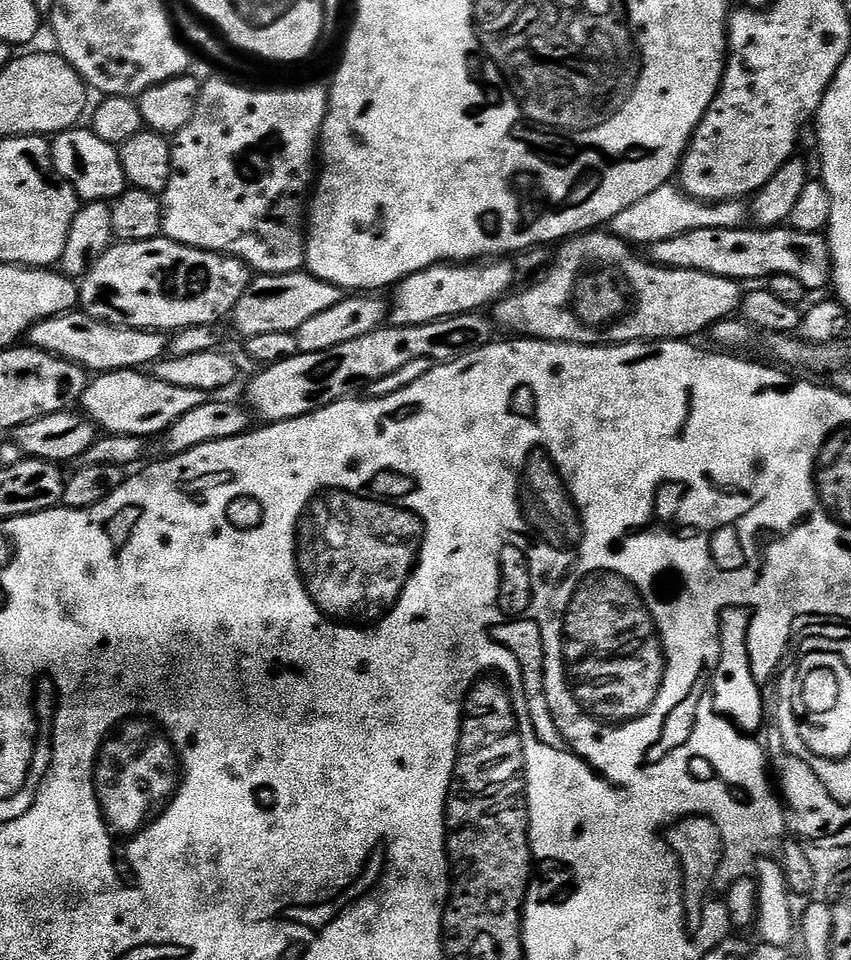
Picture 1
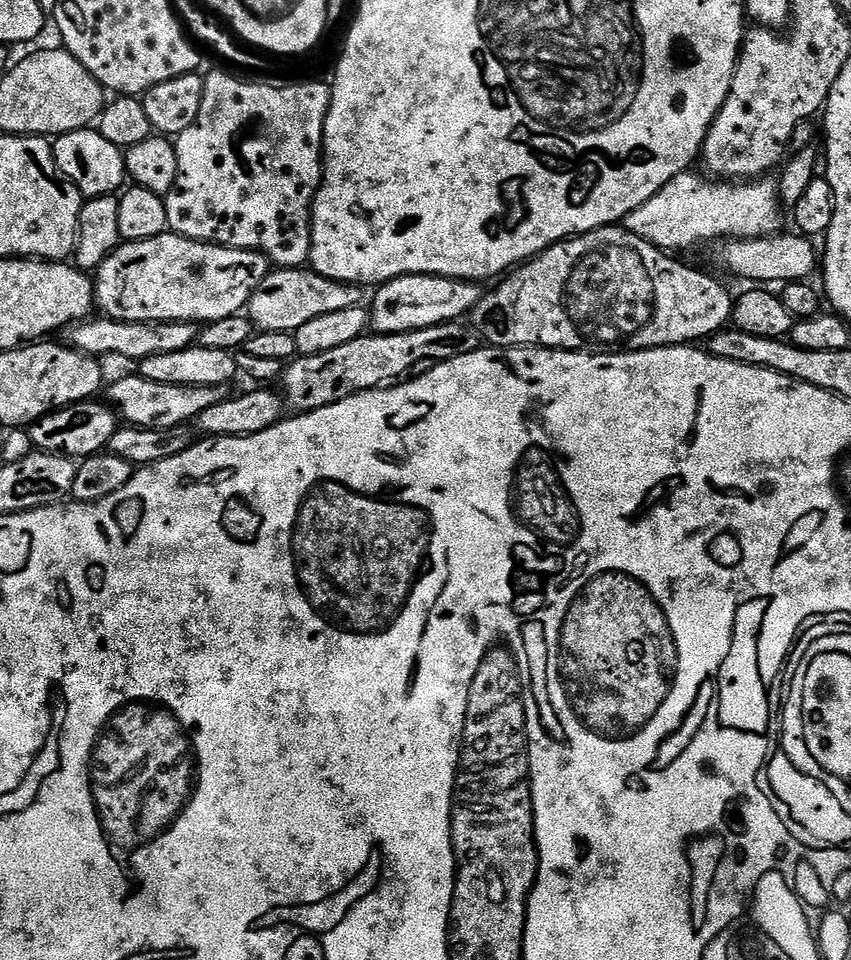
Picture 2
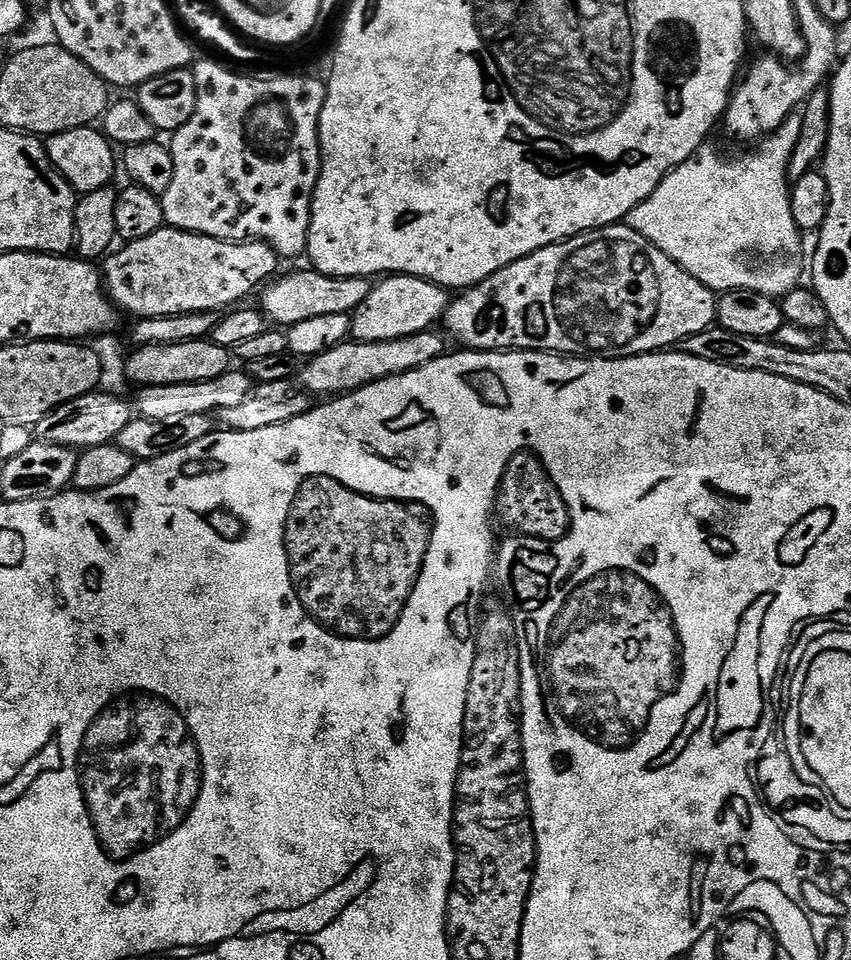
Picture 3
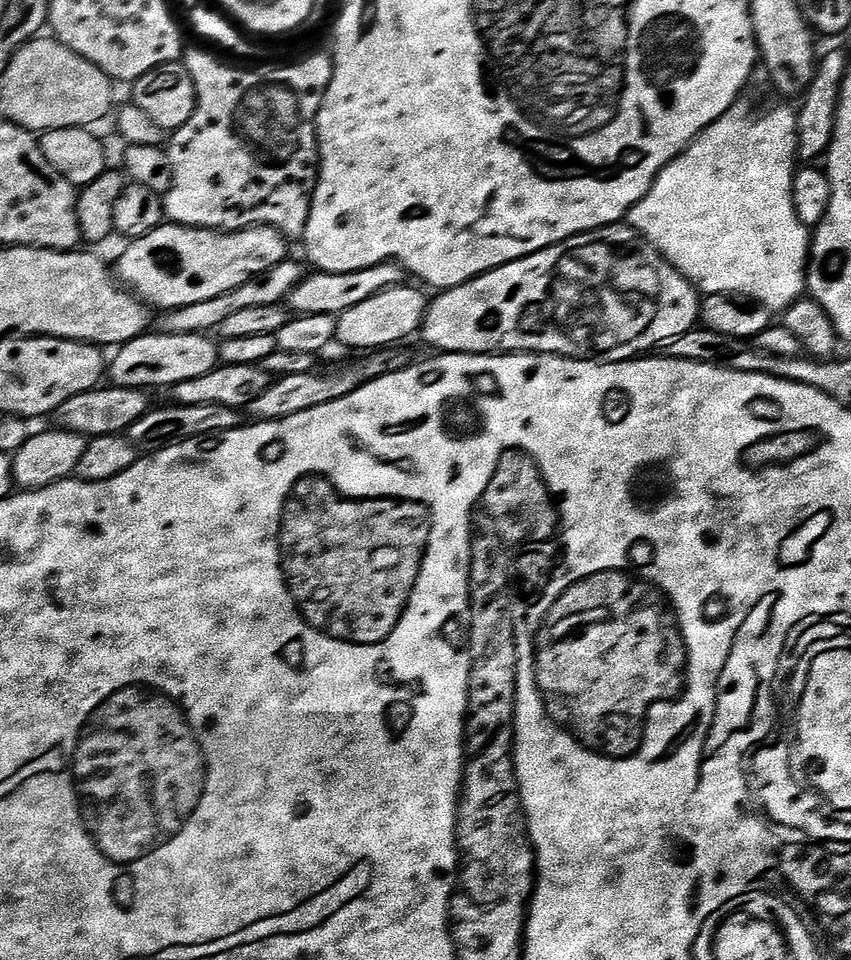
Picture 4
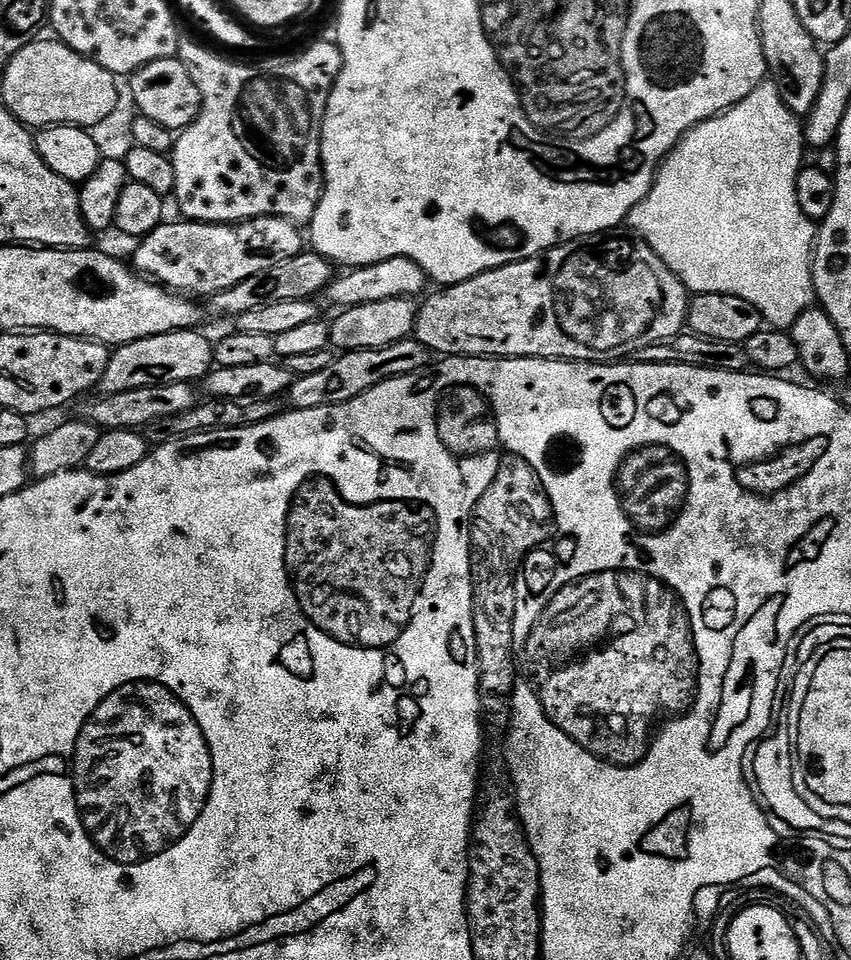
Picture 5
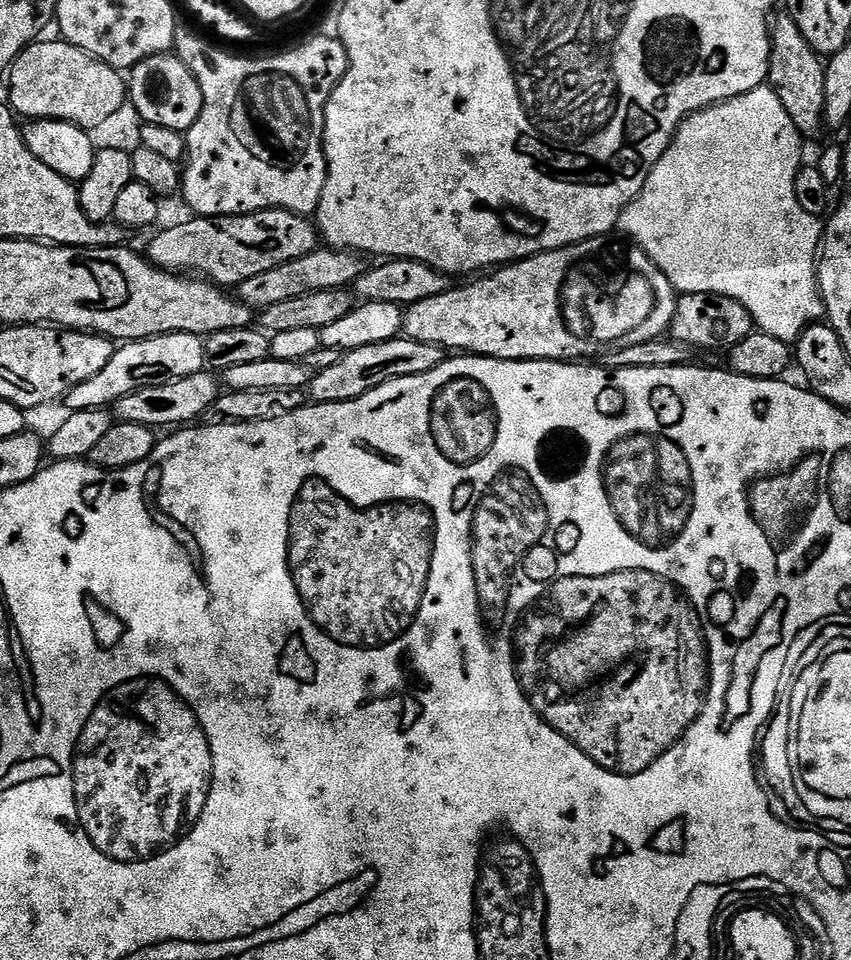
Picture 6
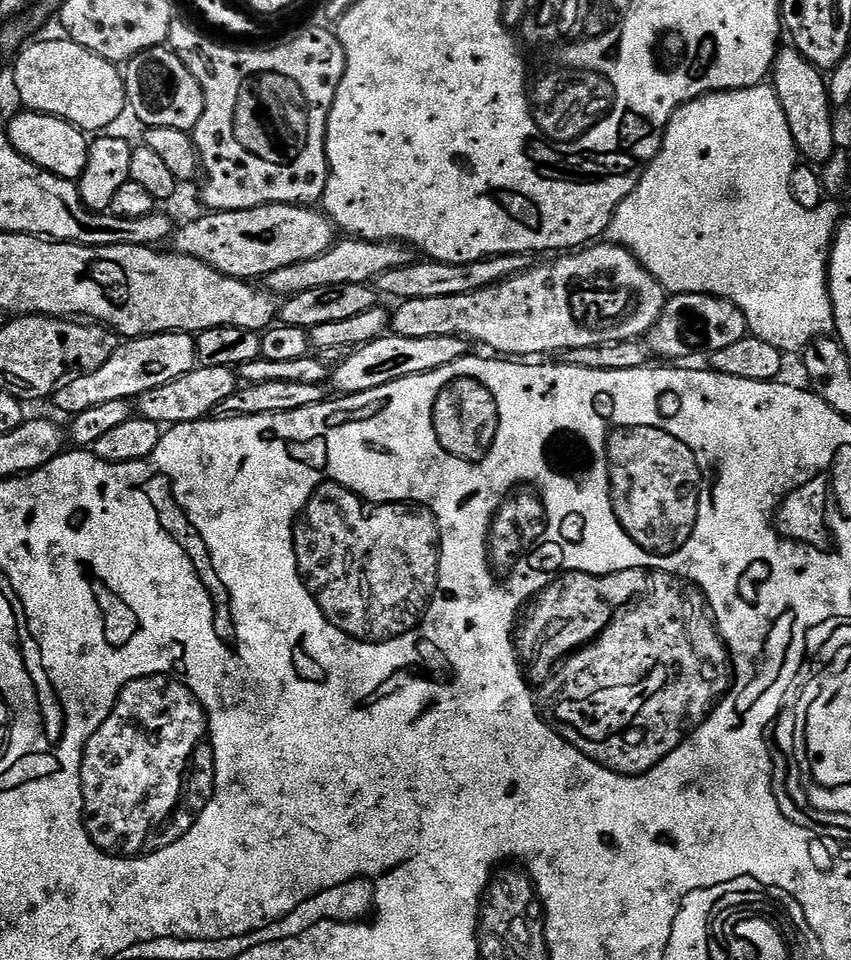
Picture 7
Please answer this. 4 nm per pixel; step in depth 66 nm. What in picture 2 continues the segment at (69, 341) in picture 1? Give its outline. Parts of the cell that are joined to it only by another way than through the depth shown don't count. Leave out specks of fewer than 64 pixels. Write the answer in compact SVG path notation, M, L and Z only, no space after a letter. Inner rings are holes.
M89 318L73 327L71 347L85 352L88 356L105 358L104 356L121 356L124 360L139 362L146 358L154 358L158 354L174 354L178 350L193 347L198 340L197 325L190 322L126 322L107 318Z

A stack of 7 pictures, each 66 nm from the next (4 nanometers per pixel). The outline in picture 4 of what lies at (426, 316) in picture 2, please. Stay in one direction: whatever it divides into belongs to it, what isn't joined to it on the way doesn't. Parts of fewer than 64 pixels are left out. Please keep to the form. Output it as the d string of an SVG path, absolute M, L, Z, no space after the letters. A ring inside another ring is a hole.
M402 283L396 288L387 288L382 294L374 294L374 298L366 298L359 306L350 306L341 316L336 317L337 345L344 348L372 348L368 350L384 350L389 346L400 346L407 336L421 331L424 316L428 313L429 297L423 296L416 288L408 288Z

